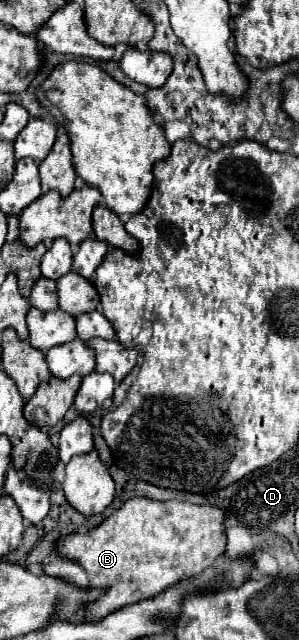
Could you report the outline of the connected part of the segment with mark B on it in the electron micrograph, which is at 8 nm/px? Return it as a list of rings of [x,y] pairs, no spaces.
[[[133,497],[85,535],[71,533],[61,539],[57,553],[63,559],[51,559],[45,565],[45,573],[51,577],[63,577],[77,587],[89,585],[91,589],[107,589],[107,593],[95,603],[87,603],[85,615],[81,615],[83,621],[99,621],[111,611],[155,597],[177,581],[201,575],[207,567],[211,567],[217,557],[225,553],[227,537],[223,521],[225,511],[213,505]]]

